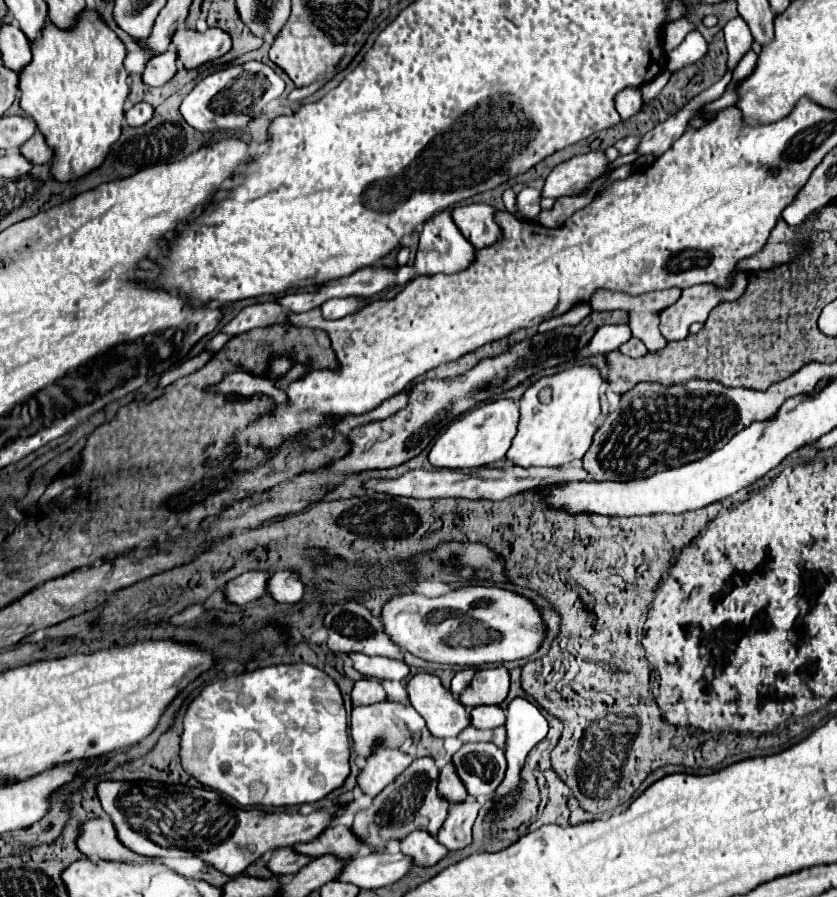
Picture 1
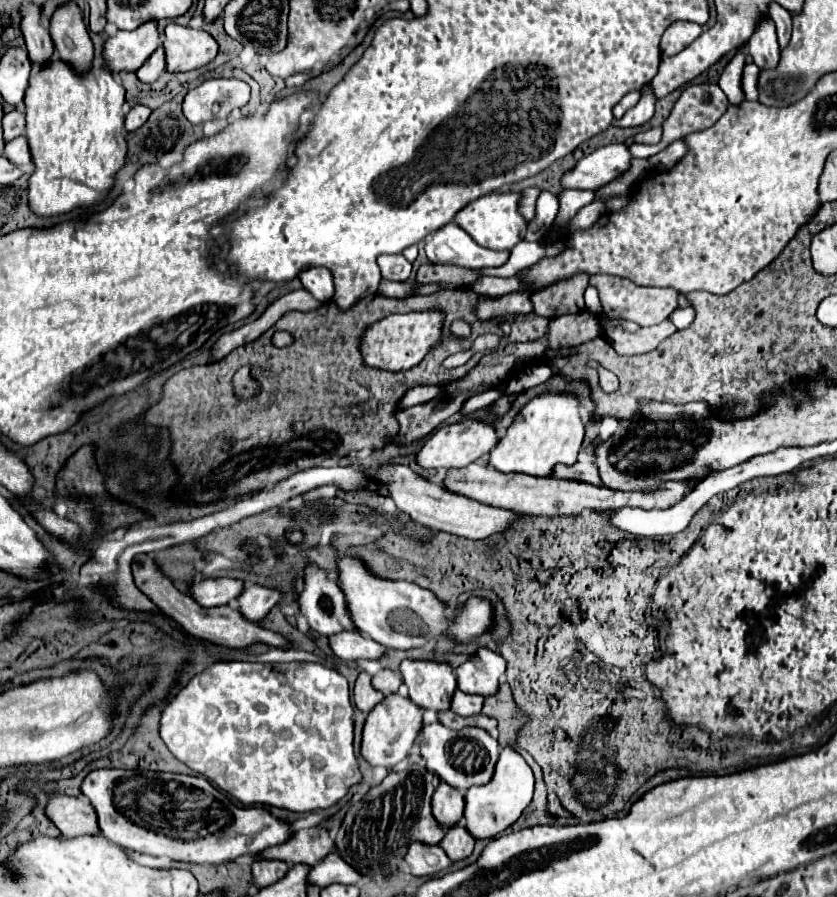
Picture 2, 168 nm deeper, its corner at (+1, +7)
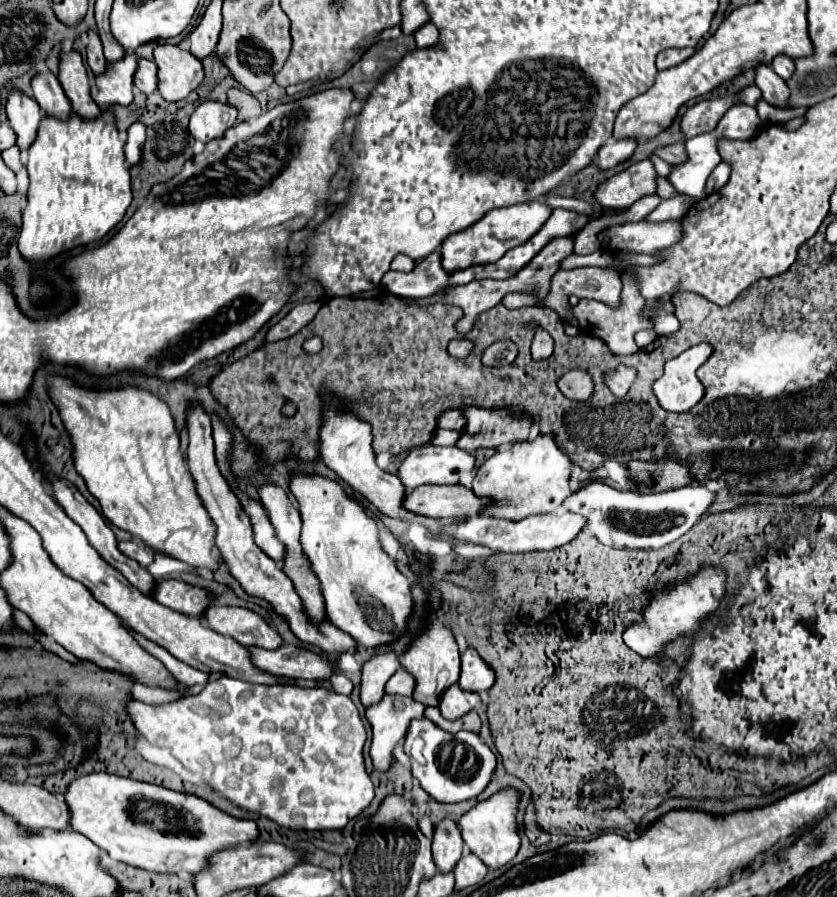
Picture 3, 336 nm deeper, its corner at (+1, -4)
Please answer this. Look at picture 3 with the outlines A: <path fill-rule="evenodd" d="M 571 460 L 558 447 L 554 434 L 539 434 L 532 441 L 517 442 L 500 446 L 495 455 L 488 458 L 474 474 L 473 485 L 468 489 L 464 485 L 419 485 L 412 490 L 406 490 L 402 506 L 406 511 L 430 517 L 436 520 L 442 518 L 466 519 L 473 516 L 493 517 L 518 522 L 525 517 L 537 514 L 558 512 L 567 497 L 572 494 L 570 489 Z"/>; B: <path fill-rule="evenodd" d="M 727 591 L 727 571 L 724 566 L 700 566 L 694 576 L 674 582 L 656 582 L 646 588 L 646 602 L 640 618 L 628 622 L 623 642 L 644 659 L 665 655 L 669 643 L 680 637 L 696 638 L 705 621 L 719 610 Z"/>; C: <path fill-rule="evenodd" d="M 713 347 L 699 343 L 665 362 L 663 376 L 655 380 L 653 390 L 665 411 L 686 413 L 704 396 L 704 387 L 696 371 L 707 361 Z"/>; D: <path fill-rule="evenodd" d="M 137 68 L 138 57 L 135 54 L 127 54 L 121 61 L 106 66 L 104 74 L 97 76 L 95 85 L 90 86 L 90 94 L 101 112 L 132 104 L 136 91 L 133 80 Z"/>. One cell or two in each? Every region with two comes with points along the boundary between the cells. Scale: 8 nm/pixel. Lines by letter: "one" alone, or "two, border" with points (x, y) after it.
A: two, border (470, 489), (479, 497), (489, 501), (478, 513), (479, 515)
B: one
C: one
D: one

